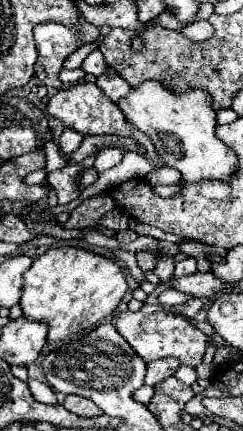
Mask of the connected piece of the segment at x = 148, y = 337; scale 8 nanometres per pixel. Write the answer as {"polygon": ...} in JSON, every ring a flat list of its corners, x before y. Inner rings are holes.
{"polygon":[[143,303,143,307,137,313,125,311,125,313,115,313,113,315,113,325,115,329,129,341,129,345,137,351,137,355,149,363,161,357,177,357,183,365,197,367,203,361,205,349,207,349,207,335,195,329,191,323,187,323,185,317,167,311,163,305,149,305]]}

